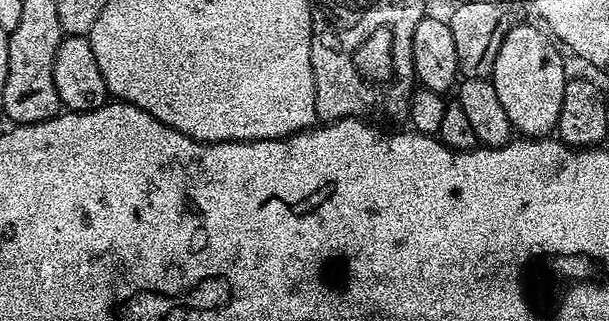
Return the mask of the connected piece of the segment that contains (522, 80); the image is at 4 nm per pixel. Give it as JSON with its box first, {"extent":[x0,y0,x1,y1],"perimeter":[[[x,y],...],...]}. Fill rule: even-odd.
{"extent":[490,23,566,137],"perimeter":[[[528,23],[521,27],[509,26],[490,76],[498,92],[498,101],[502,101],[506,117],[510,117],[513,132],[524,137],[548,137],[556,131],[566,82],[561,48],[553,42],[547,30],[536,27]]]}

